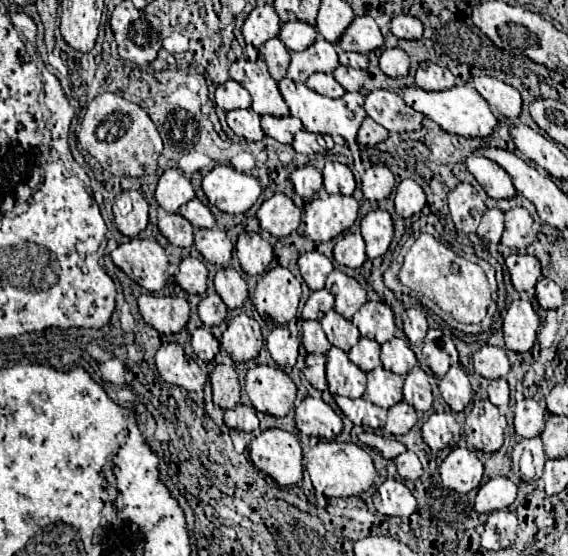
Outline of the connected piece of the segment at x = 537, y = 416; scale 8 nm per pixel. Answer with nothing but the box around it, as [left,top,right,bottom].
[514,398,544,438]

